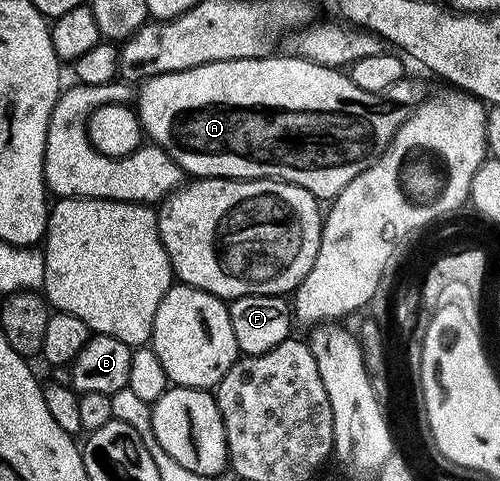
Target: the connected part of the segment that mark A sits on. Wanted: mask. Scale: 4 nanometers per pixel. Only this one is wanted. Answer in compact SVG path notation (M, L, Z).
M299 56L292 58L247 58L246 60L230 60L229 62L215 62L202 64L198 68L190 68L182 72L159 74L153 78L146 78L139 83L138 93L134 98L134 109L140 116L140 124L144 133L155 145L161 146L167 154L179 164L185 175L197 178L274 178L277 182L289 182L301 186L311 192L317 200L331 200L354 180L366 167L372 165L383 154L390 140L398 132L398 128L408 119L408 115L424 101L426 91L420 82L415 82L412 76L405 76L390 88L375 94L366 92L354 84L354 80L339 69L322 64L314 64L310 60Z

